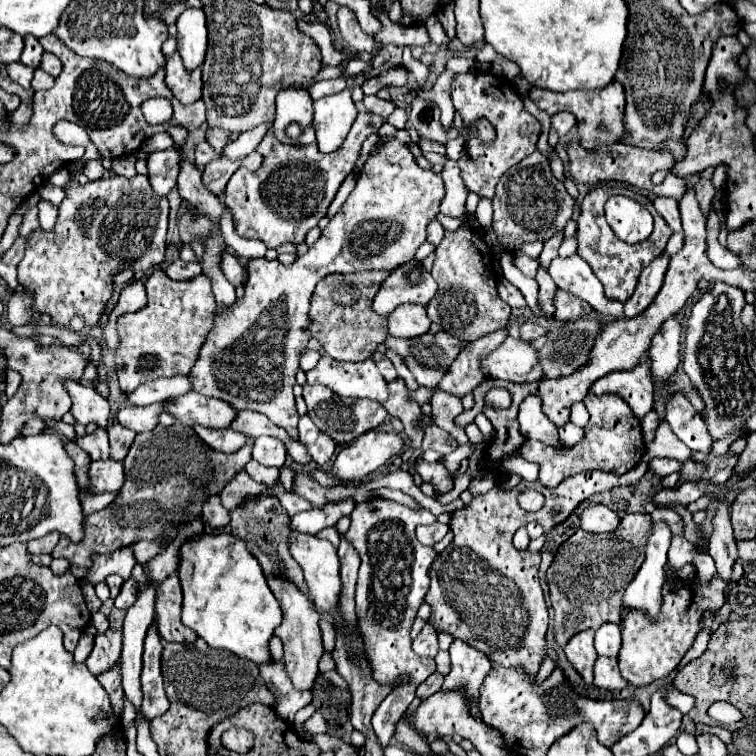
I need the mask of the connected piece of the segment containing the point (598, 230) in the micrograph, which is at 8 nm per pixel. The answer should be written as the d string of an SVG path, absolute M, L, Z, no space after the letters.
M597 186L597 188L593 188L593 190L587 192L587 196L583 198L583 202L579 206L577 234L575 234L575 238L579 242L579 252L577 254L593 268L595 276L605 286L605 294L609 298L625 302L633 294L641 270L645 266L649 266L649 262L653 262L665 250L665 244L667 244L667 240L671 236L671 228L659 216L659 212L653 208L653 202L647 200L647 208L649 208L649 212L655 218L655 230L653 230L653 234L645 242L639 242L639 244L625 244L623 240L617 240L617 236L613 236L613 230L609 228L609 224L605 220L605 214L603 214L603 204L613 194L619 194L619 188L615 188L615 186Z

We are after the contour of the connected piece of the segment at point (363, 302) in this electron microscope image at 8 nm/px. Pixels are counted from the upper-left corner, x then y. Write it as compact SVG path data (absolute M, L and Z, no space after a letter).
M357 272L357 274L329 274L325 276L311 298L311 312L309 312L309 330L311 336L317 338L323 346L323 350L337 360L347 360L347 362L361 362L371 358L373 350L385 340L387 336L387 318L375 314L371 310L371 300L377 294L381 282L387 278L387 272Z

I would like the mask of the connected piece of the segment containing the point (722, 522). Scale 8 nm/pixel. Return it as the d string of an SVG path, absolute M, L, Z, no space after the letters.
M717 504L717 514L713 518L713 536L709 542L709 554L717 564L717 574L723 580L739 582L743 578L743 564L737 556L737 546L729 522L729 506Z

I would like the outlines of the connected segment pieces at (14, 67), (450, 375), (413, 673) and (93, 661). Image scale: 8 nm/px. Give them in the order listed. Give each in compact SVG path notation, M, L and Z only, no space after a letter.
M13 62L13 64L9 64L7 72L9 72L9 78L13 82L21 84L23 88L31 88L31 78L33 78L33 68L31 66L27 66L23 62Z
M507 328L487 334L475 342L469 342L445 372L443 380L439 382L439 390L453 394L457 398L463 398L465 394L473 392L473 388L481 384L485 378L481 374L481 356L493 352L493 348L497 348L497 344L501 344L505 338L507 338Z
M373 496L355 506L351 514L351 528L343 534L361 558L355 594L357 624L363 636L365 654L371 664L373 678L379 684L395 684L399 676L409 678L407 682L395 686L373 714L373 730L383 748L395 734L393 724L397 724L397 716L401 716L401 712L405 712L405 708L409 708L413 702L417 686L435 672L435 660L421 658L411 648L411 626L429 590L429 568L439 556L431 546L423 546L415 538L415 528L419 524L435 522L437 516L429 510L417 512L393 500Z
M107 630L105 634L95 636L95 648L85 660L85 664L95 676L99 676L101 672L115 668L119 664L119 656L121 656L121 632Z

